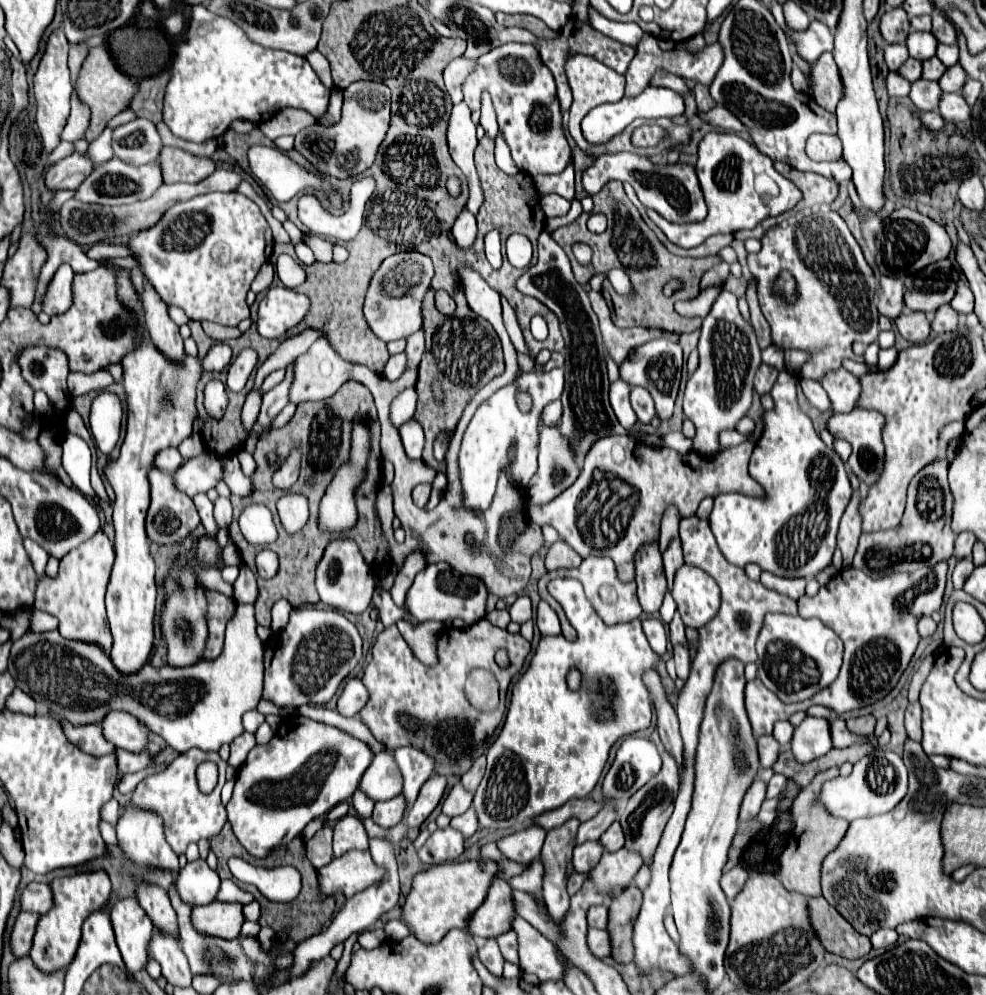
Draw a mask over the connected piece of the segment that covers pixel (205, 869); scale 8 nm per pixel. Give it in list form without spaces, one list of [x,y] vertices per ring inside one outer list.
[[[204,859],[188,863],[176,877],[176,887],[182,901],[190,905],[206,905],[216,899],[220,889],[220,877],[208,867]]]

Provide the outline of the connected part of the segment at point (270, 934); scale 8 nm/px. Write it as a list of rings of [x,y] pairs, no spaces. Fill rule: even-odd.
[[[268,926],[262,927],[258,934],[258,940],[260,941],[260,944],[262,947],[264,947],[264,949],[268,950],[273,946],[275,938],[275,931]]]

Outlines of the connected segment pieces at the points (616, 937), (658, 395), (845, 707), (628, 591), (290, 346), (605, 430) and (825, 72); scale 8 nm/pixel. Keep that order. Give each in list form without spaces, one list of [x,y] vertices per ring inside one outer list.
[[[636,885],[626,887],[618,897],[610,903],[610,923],[608,933],[614,947],[614,961],[618,963],[632,963],[634,959],[634,943],[632,943],[632,929],[642,905],[642,891]]]
[[[656,339],[648,341],[640,347],[636,347],[620,365],[620,379],[624,379],[630,385],[638,385],[648,389],[656,403],[656,413],[662,421],[668,421],[672,417],[674,401],[678,395],[678,385],[680,385],[680,375],[682,375],[682,347],[672,341]]]
[[[940,561],[934,567],[924,567],[918,569],[910,575],[888,575],[888,577],[880,577],[880,579],[872,579],[868,577],[864,571],[858,571],[854,567],[842,569],[836,577],[832,577],[814,597],[800,597],[798,599],[798,609],[802,617],[818,617],[822,623],[826,623],[830,629],[834,629],[840,639],[844,641],[844,663],[842,663],[842,671],[838,675],[838,679],[818,691],[818,695],[802,701],[802,703],[792,703],[786,705],[782,703],[776,695],[772,695],[772,691],[768,691],[764,687],[764,683],[760,679],[748,681],[746,683],[746,711],[750,715],[750,723],[754,727],[754,735],[772,735],[774,723],[782,721],[782,719],[790,719],[796,711],[806,711],[808,707],[820,703],[830,707],[834,713],[846,713],[852,709],[860,709],[864,705],[872,705],[880,699],[884,699],[900,681],[902,673],[906,671],[906,667],[910,665],[910,659],[920,643],[920,633],[918,633],[918,619],[922,615],[932,615],[936,613],[942,603],[944,603],[944,589],[946,589],[946,579],[948,579],[948,563]]]
[[[590,557],[590,559],[584,559],[580,567],[576,569],[558,569],[558,571],[550,571],[546,573],[540,583],[538,583],[538,589],[540,589],[540,597],[544,601],[550,603],[550,607],[558,613],[560,617],[560,623],[562,623],[562,635],[568,639],[568,641],[574,641],[574,629],[572,625],[568,623],[562,607],[554,601],[554,597],[548,593],[546,585],[548,581],[552,581],[554,577],[572,577],[572,579],[578,579],[582,585],[584,585],[584,591],[586,591],[586,597],[590,599],[590,603],[594,605],[596,613],[604,619],[604,623],[608,625],[616,625],[616,623],[628,623],[632,619],[638,619],[642,609],[640,609],[640,603],[638,603],[638,597],[636,597],[636,583],[630,581],[630,583],[624,583],[618,579],[618,573],[616,573],[616,565],[610,557]]]
[[[304,329],[302,333],[296,333],[296,335],[288,337],[286,341],[282,341],[282,343],[278,345],[278,349],[262,363],[260,369],[256,371],[254,387],[252,387],[252,389],[258,391],[260,385],[262,385],[262,381],[264,381],[264,377],[266,377],[268,373],[272,373],[274,369],[286,367],[286,365],[292,363],[298,355],[306,353],[306,351],[310,349],[310,345],[312,345],[318,337],[322,337],[322,331],[320,331],[320,329]]]
[[[542,231],[538,239],[540,257],[538,263],[528,269],[516,283],[518,291],[542,301],[558,319],[562,327],[562,335],[566,341],[564,357],[566,357],[566,387],[562,393],[562,425],[560,431],[574,443],[574,451],[578,451],[578,463],[584,461],[584,455],[588,447],[606,435],[624,435],[630,433],[620,427],[610,403],[608,403],[608,375],[606,375],[606,351],[602,345],[602,335],[598,329],[598,317],[594,315],[590,307],[590,299],[586,289],[574,279],[574,273],[570,269],[570,261],[562,247],[546,233]]]
[[[824,53],[812,67],[810,91],[820,107],[824,107],[830,113],[836,111],[836,105],[844,93],[842,93],[842,77],[838,65],[834,63],[832,53]]]

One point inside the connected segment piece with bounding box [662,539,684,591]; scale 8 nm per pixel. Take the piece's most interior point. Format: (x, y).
(673, 560)

